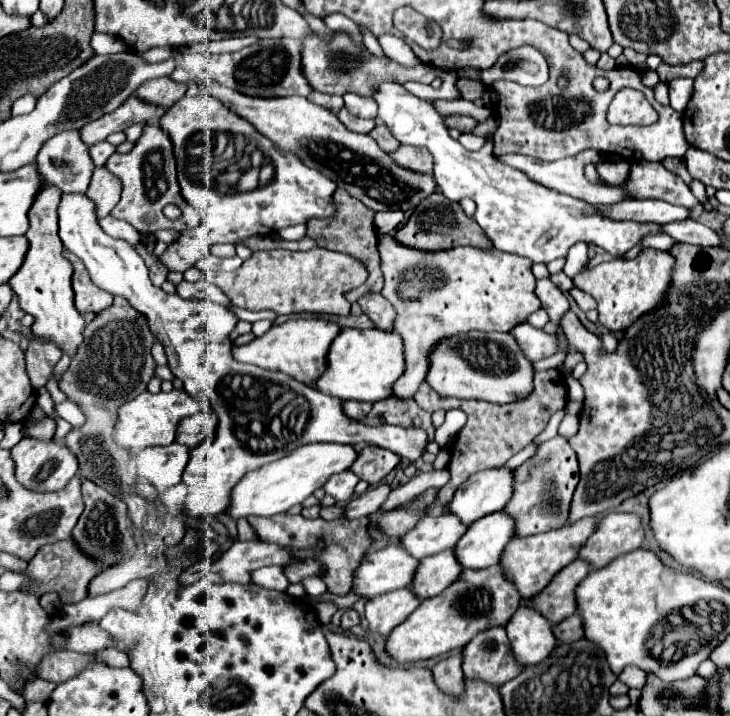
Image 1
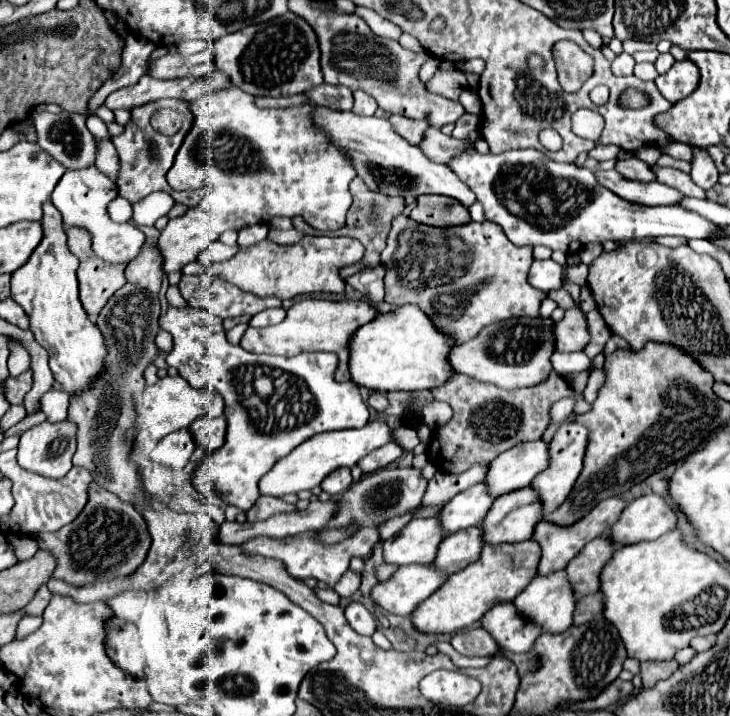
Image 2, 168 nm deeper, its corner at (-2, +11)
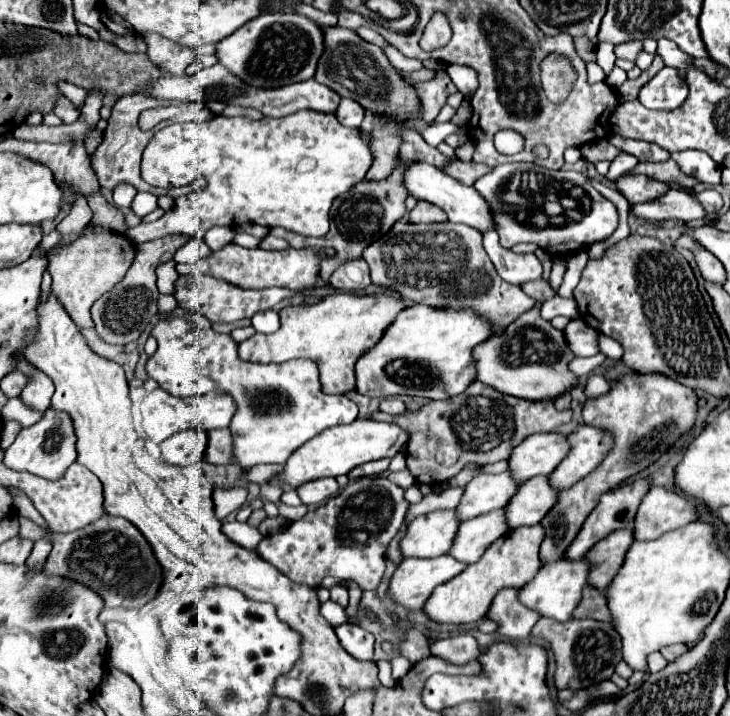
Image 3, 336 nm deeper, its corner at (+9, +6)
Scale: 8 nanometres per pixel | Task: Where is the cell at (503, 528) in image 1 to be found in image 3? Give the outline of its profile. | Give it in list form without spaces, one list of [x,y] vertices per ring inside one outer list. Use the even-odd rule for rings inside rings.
[[[531,477],[519,487],[517,495],[505,507],[509,529],[537,525],[557,503],[557,499],[559,493],[551,487],[549,477]]]

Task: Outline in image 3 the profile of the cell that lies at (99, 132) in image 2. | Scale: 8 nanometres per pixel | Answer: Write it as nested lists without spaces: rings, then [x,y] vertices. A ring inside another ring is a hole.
[[[63,95],[57,98],[53,112],[61,118],[65,124],[75,122],[80,116],[78,109]]]

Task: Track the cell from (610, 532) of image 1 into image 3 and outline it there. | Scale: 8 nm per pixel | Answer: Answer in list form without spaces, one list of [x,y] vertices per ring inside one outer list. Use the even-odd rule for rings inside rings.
[[[653,487],[641,501],[635,517],[637,541],[659,539],[663,533],[699,519],[699,513],[681,491]]]

